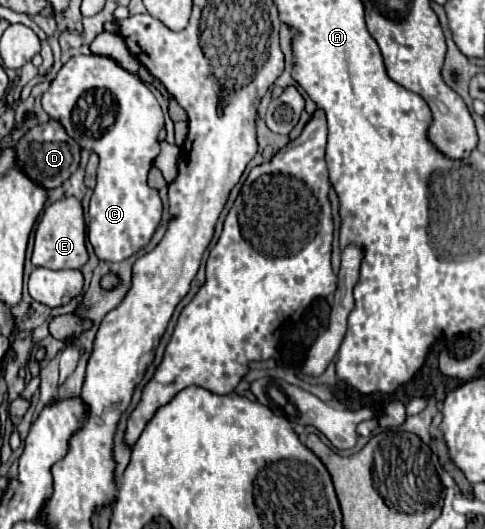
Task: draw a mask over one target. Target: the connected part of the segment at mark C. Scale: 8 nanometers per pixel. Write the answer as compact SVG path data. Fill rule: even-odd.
M94 54L74 56L60 68L48 92L42 96L42 108L48 112L50 118L58 120L82 148L92 150L100 156L96 188L92 192L90 210L88 210L90 216L88 240L96 256L108 262L120 262L132 256L136 250L140 250L150 242L162 216L160 196L154 188L146 184L146 176L152 166L152 160L160 152L158 134L164 128L164 116L154 94L142 84L140 78L120 68L112 58L94 56Z

